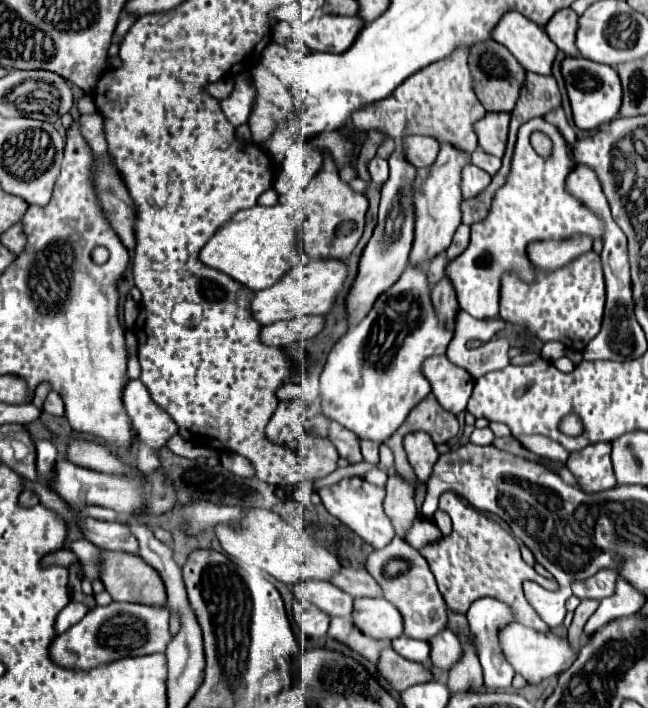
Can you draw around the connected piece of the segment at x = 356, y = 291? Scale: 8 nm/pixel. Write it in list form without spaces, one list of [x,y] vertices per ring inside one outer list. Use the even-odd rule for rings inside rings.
[[[396,146],[392,156],[388,158],[388,162],[390,162],[390,178],[382,186],[378,224],[376,224],[376,230],[374,230],[370,242],[366,244],[366,248],[362,252],[358,276],[356,276],[354,286],[346,298],[346,306],[350,310],[350,322],[360,320],[372,308],[378,294],[386,292],[398,280],[402,270],[408,266],[408,256],[410,256],[410,248],[414,242],[416,214],[414,214],[414,192],[412,190],[414,190],[414,178],[418,176],[418,170],[416,170],[416,166],[412,166],[406,160],[402,146]]]

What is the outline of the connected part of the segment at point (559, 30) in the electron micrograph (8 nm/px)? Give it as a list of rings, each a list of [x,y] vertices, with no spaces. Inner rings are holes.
[[[572,8],[558,10],[544,28],[546,34],[550,36],[550,40],[568,56],[578,56],[578,46],[574,42],[576,32],[578,32],[578,18],[580,16],[574,14]]]

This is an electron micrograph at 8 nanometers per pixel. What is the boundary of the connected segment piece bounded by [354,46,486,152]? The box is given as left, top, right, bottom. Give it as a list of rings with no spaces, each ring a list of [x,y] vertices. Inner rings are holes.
[[[460,46],[458,50],[454,50],[454,54],[412,74],[410,78],[406,78],[406,82],[398,86],[398,90],[394,90],[394,94],[390,94],[390,98],[384,98],[382,102],[372,104],[366,110],[354,114],[354,126],[360,132],[376,128],[392,138],[426,134],[436,138],[438,142],[450,142],[464,152],[474,152],[478,144],[474,124],[486,116],[486,110],[474,92],[474,78],[468,66],[468,52],[470,46]]]

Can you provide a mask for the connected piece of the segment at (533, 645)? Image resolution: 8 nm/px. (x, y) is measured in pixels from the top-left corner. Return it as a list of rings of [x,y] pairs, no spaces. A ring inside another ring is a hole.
[[[518,622],[506,624],[502,628],[502,632],[498,632],[498,640],[500,640],[504,658],[510,662],[510,666],[514,666],[514,672],[518,672],[526,678],[528,684],[540,684],[544,678],[564,672],[568,668],[568,662],[572,660],[572,648],[570,648],[568,640],[554,636],[552,632],[548,632],[548,634],[536,632]]]

